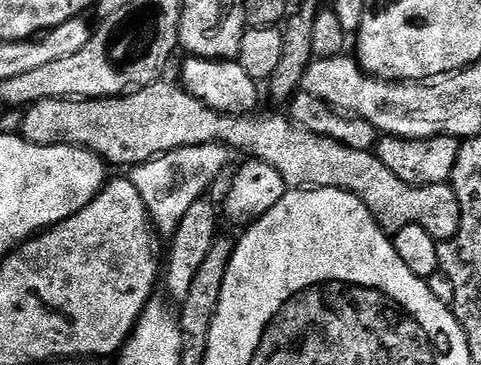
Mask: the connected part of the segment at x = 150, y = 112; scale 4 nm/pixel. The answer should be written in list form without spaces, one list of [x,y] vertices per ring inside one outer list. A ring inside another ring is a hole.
[[[161,78],[155,84],[148,84],[144,88],[137,88],[127,94],[118,96],[100,96],[96,100],[63,100],[62,98],[46,98],[23,109],[21,126],[18,135],[26,142],[38,146],[54,146],[55,144],[73,144],[76,148],[90,150],[101,160],[112,164],[128,164],[135,166],[145,164],[165,152],[173,152],[179,148],[203,146],[204,144],[223,144],[229,150],[237,148],[245,152],[245,157],[261,160],[268,166],[274,166],[278,174],[282,174],[285,185],[292,190],[310,188],[337,188],[343,192],[354,194],[370,210],[381,228],[389,234],[402,230],[402,226],[422,226],[437,240],[443,242],[454,238],[458,234],[460,225],[460,207],[458,194],[454,194],[451,183],[435,184],[434,186],[410,186],[396,177],[391,170],[386,170],[382,162],[376,157],[375,151],[363,152],[350,150],[342,142],[334,142],[334,138],[326,138],[322,134],[310,134],[310,130],[300,128],[292,123],[287,115],[260,116],[249,114],[246,116],[222,116],[210,106],[198,102],[179,83],[167,84],[167,79]]]

